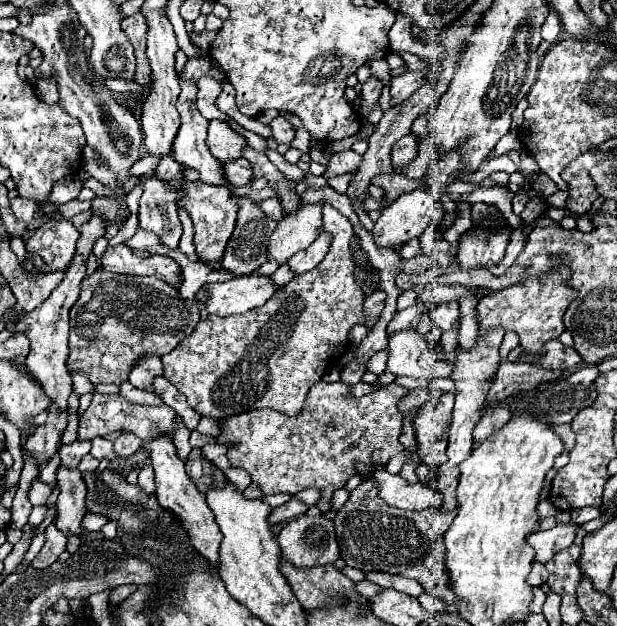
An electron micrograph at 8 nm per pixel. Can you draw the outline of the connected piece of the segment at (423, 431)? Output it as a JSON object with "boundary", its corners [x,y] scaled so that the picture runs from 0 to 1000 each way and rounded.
{"boundary":[[[724,626],[713,636],[707,649],[695,644],[695,658],[686,658],[673,668],[673,700],[679,709],[682,738],[715,744],[721,738],[724,716],[724,681],[731,677],[733,658],[724,649]]]}

